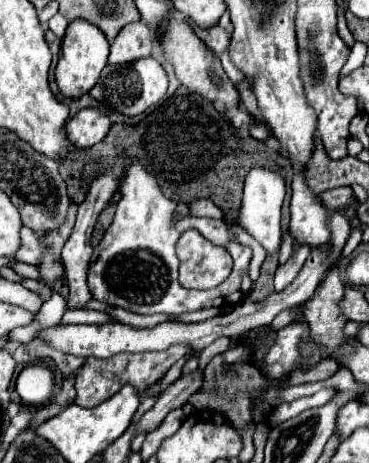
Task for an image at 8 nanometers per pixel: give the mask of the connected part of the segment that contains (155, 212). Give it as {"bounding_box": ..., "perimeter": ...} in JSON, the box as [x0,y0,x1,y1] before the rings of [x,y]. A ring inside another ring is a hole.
{"bounding_box":[87,159,251,315],"perimeter":[[[135,159],[119,187],[121,199],[117,203],[117,211],[113,217],[111,227],[107,229],[103,241],[93,249],[89,271],[87,271],[87,285],[91,289],[93,299],[109,303],[113,307],[127,309],[131,313],[153,315],[153,313],[167,313],[167,315],[181,315],[185,311],[199,311],[205,307],[221,307],[223,303],[235,305],[245,297],[251,289],[249,281],[249,261],[251,249],[235,241],[233,233],[221,219],[205,219],[205,217],[185,217],[183,221],[175,221],[175,203],[167,199],[157,179]],[[187,229],[197,229],[205,239],[215,245],[227,247],[233,255],[231,275],[211,291],[195,291],[183,289],[177,281],[177,235]]]}

